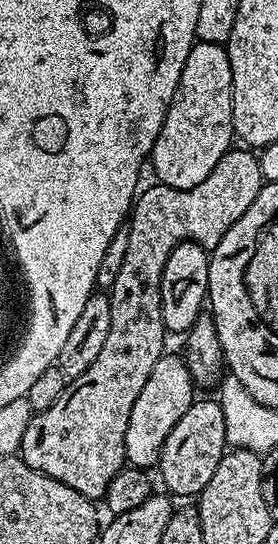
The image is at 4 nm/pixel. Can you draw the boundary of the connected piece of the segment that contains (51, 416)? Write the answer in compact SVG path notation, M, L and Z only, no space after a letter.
M237 146L226 152L223 158L219 158L215 170L211 170L211 174L207 174L207 178L203 178L199 186L175 189L157 182L154 183L154 188L149 188L146 192L144 189L136 197L127 220L131 234L131 239L127 241L127 254L123 257L123 266L113 287L107 292L111 302L111 330L107 334L107 342L99 358L95 358L95 362L91 362L91 366L87 366L83 374L72 377L66 383L55 406L36 413L31 422L27 422L19 453L27 466L63 482L63 486L71 486L71 490L83 494L89 500L97 502L104 497L111 478L115 478L115 474L119 474L127 464L125 439L127 421L131 418L131 406L135 406L139 390L143 390L155 362L159 362L159 358L166 351L167 333L161 309L161 275L171 250L182 240L193 240L206 250L219 246L223 234L227 234L227 230L231 230L231 226L235 226L235 222L239 222L239 218L247 214L247 209L251 202L255 202L262 183L256 155Z

